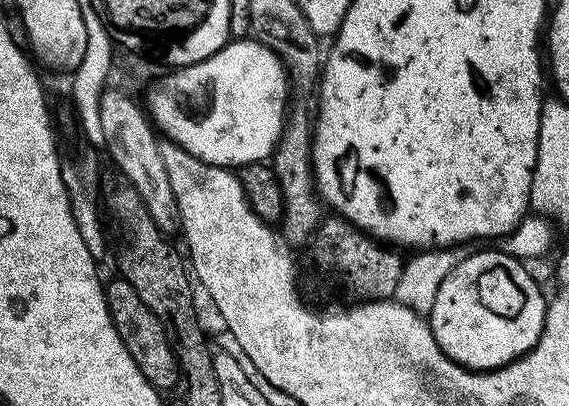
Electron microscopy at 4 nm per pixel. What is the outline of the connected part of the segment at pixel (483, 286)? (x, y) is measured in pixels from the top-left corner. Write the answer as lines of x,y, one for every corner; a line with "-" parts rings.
500,248
479,250
476,254
468,253
441,280
441,288
437,288
437,300
433,300
433,308
429,315
429,325
437,344
457,364
469,370
486,372
498,370
517,358
522,358
537,344
543,331
543,321
547,319
548,299
543,298
535,278
526,270
524,263

